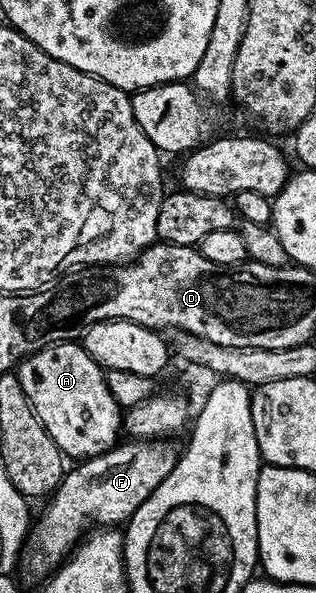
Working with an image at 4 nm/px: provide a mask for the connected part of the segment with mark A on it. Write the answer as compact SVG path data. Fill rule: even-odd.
M79 341L58 342L34 352L20 363L18 373L22 380L22 392L26 392L38 420L46 428L46 432L50 432L54 444L58 444L58 448L69 459L93 458L117 445L121 437L119 434L122 434L122 407L110 392L105 367L95 362Z

